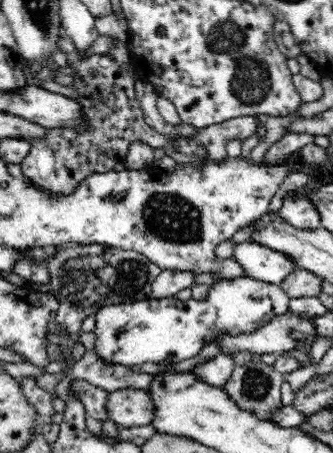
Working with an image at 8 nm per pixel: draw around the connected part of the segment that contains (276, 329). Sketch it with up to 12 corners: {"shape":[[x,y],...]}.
{"shape":[[289,310],[251,334],[214,341],[236,351],[277,355],[317,336]]}

